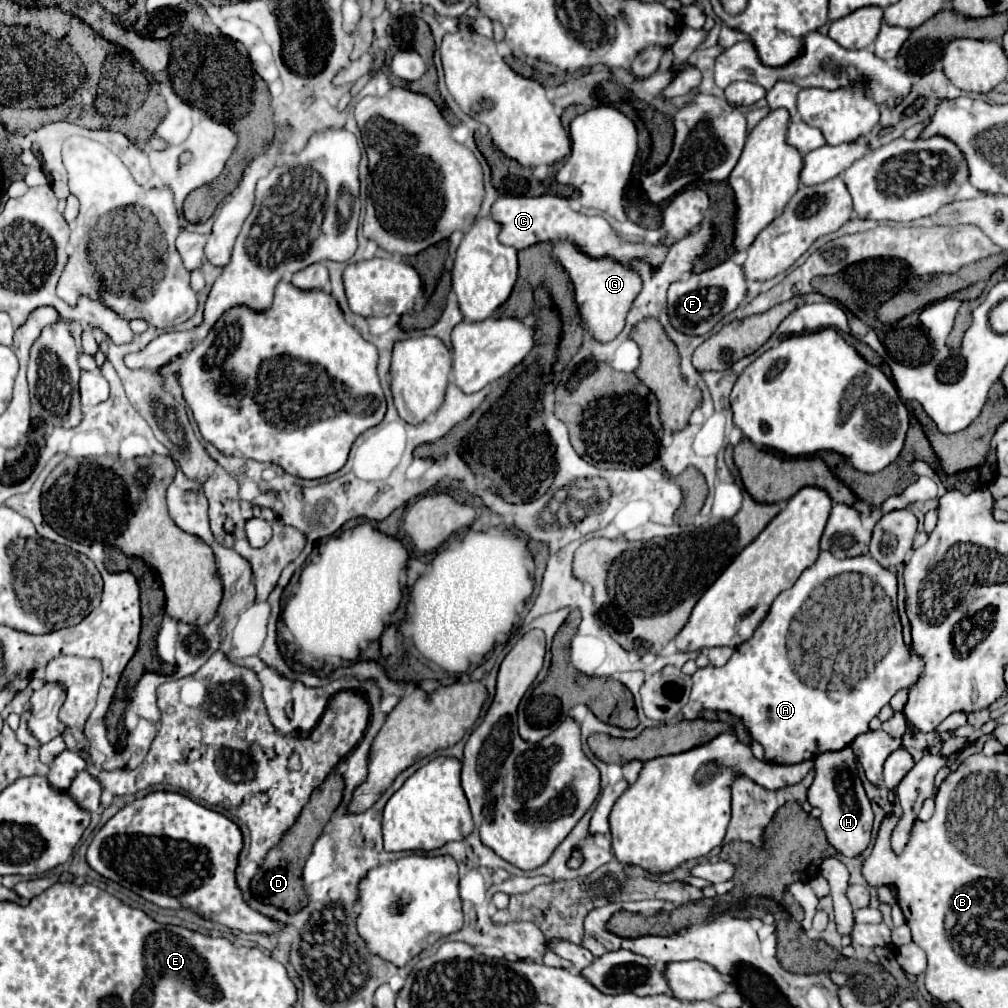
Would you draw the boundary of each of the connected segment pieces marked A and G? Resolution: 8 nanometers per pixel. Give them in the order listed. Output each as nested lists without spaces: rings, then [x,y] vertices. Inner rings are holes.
[[[820,552],[818,560],[804,570],[796,584],[774,600],[768,616],[756,628],[754,636],[740,644],[724,666],[714,668],[708,664],[692,674],[692,692],[688,704],[682,708],[682,716],[686,720],[696,720],[702,710],[726,710],[734,716],[740,716],[750,736],[764,746],[766,760],[772,764],[798,764],[824,752],[844,750],[858,734],[868,732],[868,722],[880,714],[890,698],[902,688],[912,688],[924,674],[924,658],[908,650],[902,640],[902,632],[890,632],[894,634],[894,644],[884,660],[876,664],[872,674],[868,674],[856,688],[848,692],[830,694],[806,686],[792,672],[786,656],[786,636],[794,614],[802,608],[816,586],[844,572],[858,572],[870,580],[876,580],[892,598],[892,604],[896,604],[896,576],[888,568],[880,566],[874,558],[856,556],[838,560],[830,552]]]
[[[554,240],[554,256],[558,258],[558,262],[564,266],[564,270],[570,274],[574,282],[576,302],[580,306],[584,326],[590,328],[594,336],[602,342],[614,340],[624,330],[632,302],[642,290],[640,274],[632,266],[620,264],[610,256],[592,258],[586,252],[580,252],[580,248],[570,240]]]

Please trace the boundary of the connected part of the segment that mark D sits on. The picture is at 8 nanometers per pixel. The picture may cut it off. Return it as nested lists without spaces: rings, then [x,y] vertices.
[[[332,772],[328,776],[328,780],[324,780],[324,784],[320,788],[316,788],[310,802],[304,806],[302,814],[298,816],[298,820],[290,828],[290,832],[284,836],[284,840],[280,840],[280,844],[276,848],[272,848],[268,852],[268,856],[264,858],[260,872],[252,880],[254,896],[258,896],[266,904],[282,906],[288,912],[298,912],[308,904],[308,896],[306,896],[304,882],[302,882],[302,868],[306,864],[306,858],[312,854],[314,842],[322,836],[322,830],[328,824],[332,812],[340,806],[342,796],[344,796],[344,778],[340,772]]]

